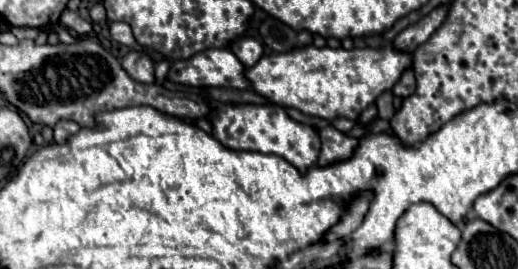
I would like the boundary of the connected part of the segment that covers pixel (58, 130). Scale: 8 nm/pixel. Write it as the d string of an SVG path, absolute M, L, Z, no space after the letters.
M59 120L55 126L53 126L53 138L55 142L65 142L65 138L69 134L75 134L81 126L75 124L75 122L69 122L69 120Z

